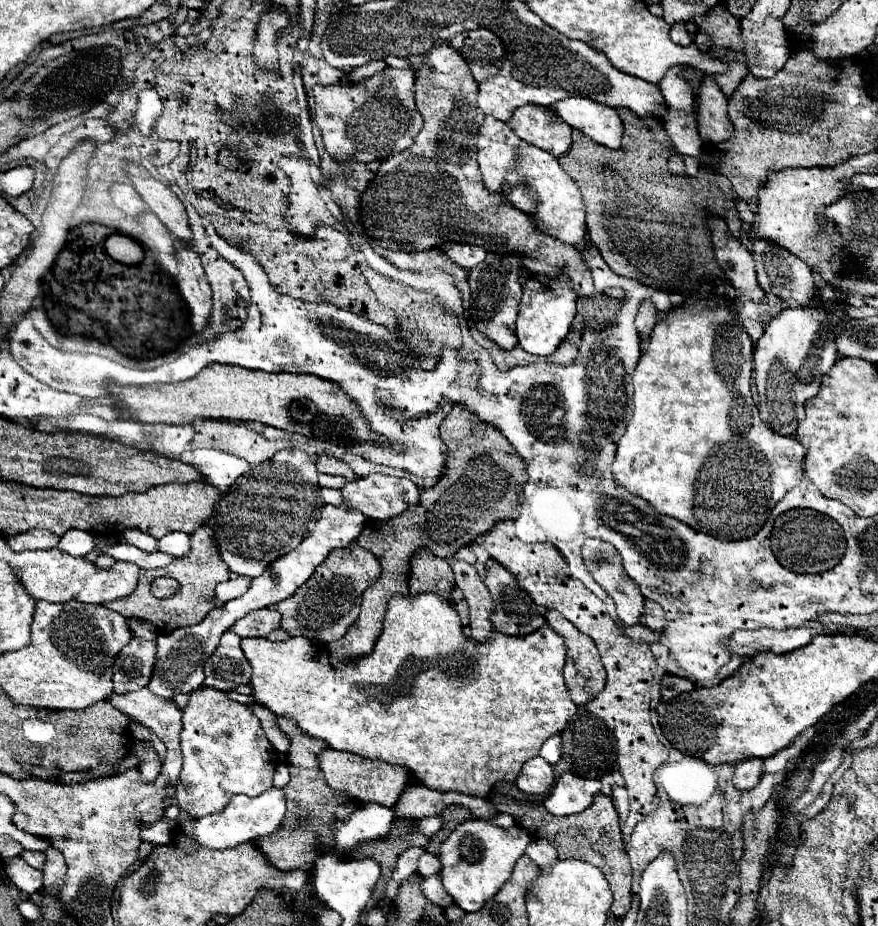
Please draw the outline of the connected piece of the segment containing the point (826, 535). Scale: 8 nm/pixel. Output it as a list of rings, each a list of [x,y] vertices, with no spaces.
[[[794,508],[784,512],[784,546],[780,546],[780,556],[776,560],[796,572],[796,574],[818,574],[834,568],[846,550],[846,540],[840,524],[836,524],[830,516],[824,516],[816,510]]]

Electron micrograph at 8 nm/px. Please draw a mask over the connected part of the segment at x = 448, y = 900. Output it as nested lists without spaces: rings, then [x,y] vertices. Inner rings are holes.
[[[434,874],[434,876],[420,876],[420,888],[422,888],[422,894],[426,900],[430,900],[432,904],[440,906],[440,908],[448,908],[452,904],[452,896],[442,890],[442,882],[440,882],[440,876]]]

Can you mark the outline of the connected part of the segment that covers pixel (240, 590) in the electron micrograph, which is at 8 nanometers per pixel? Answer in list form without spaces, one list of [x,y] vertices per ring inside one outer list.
[[[232,578],[232,580],[226,580],[222,584],[218,584],[216,588],[216,598],[220,602],[228,602],[228,600],[234,600],[238,596],[242,596],[250,586],[250,578]]]

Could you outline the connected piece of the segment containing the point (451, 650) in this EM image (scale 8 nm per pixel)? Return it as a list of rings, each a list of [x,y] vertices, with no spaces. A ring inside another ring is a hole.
[[[424,592],[424,594],[416,594],[416,596],[412,596],[412,594],[394,596],[388,602],[386,616],[384,616],[384,628],[382,628],[382,634],[380,634],[374,650],[370,654],[354,660],[354,664],[346,660],[346,664],[340,662],[340,664],[332,666],[328,660],[326,646],[324,644],[312,644],[308,638],[290,638],[286,642],[270,642],[268,638],[244,638],[242,650],[244,650],[250,666],[252,666],[250,684],[254,688],[252,694],[258,702],[268,706],[278,716],[294,718],[306,734],[320,738],[320,740],[326,740],[328,746],[334,750],[344,750],[344,752],[352,752],[352,754],[358,754],[362,758],[368,758],[368,760],[384,760],[388,764],[404,766],[424,786],[440,790],[440,792],[456,790],[456,792],[486,798],[496,782],[516,780],[522,764],[526,760],[538,756],[538,748],[542,748],[544,740],[562,732],[566,728],[570,716],[576,712],[576,704],[570,700],[566,684],[564,684],[564,676],[562,676],[564,658],[566,658],[566,646],[564,646],[562,636],[558,636],[550,626],[542,626],[534,634],[526,634],[526,636],[506,636],[506,634],[500,634],[494,630],[490,640],[486,640],[486,642],[472,640],[470,636],[466,636],[462,620],[460,620],[454,604],[446,598],[440,598],[434,592]]]

